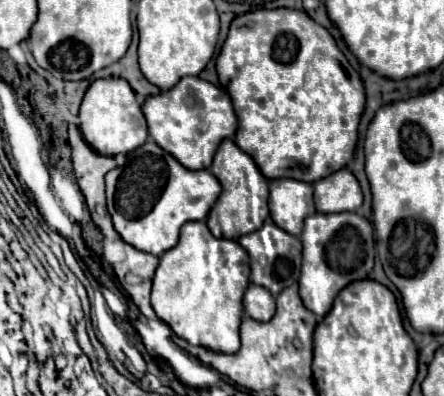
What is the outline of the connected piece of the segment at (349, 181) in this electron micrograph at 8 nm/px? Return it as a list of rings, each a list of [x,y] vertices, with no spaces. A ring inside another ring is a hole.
[[[346,167],[314,183],[314,203],[318,213],[356,211],[362,205],[362,191]]]

